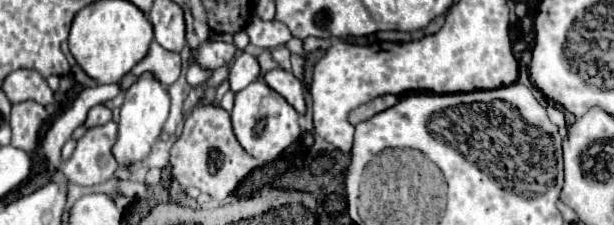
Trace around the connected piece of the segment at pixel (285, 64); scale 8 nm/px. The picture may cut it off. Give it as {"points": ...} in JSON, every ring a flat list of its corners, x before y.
{"points":[[275,47,273,49,273,57,279,63,279,67,283,67,285,71,291,71,291,51,287,47]]}

